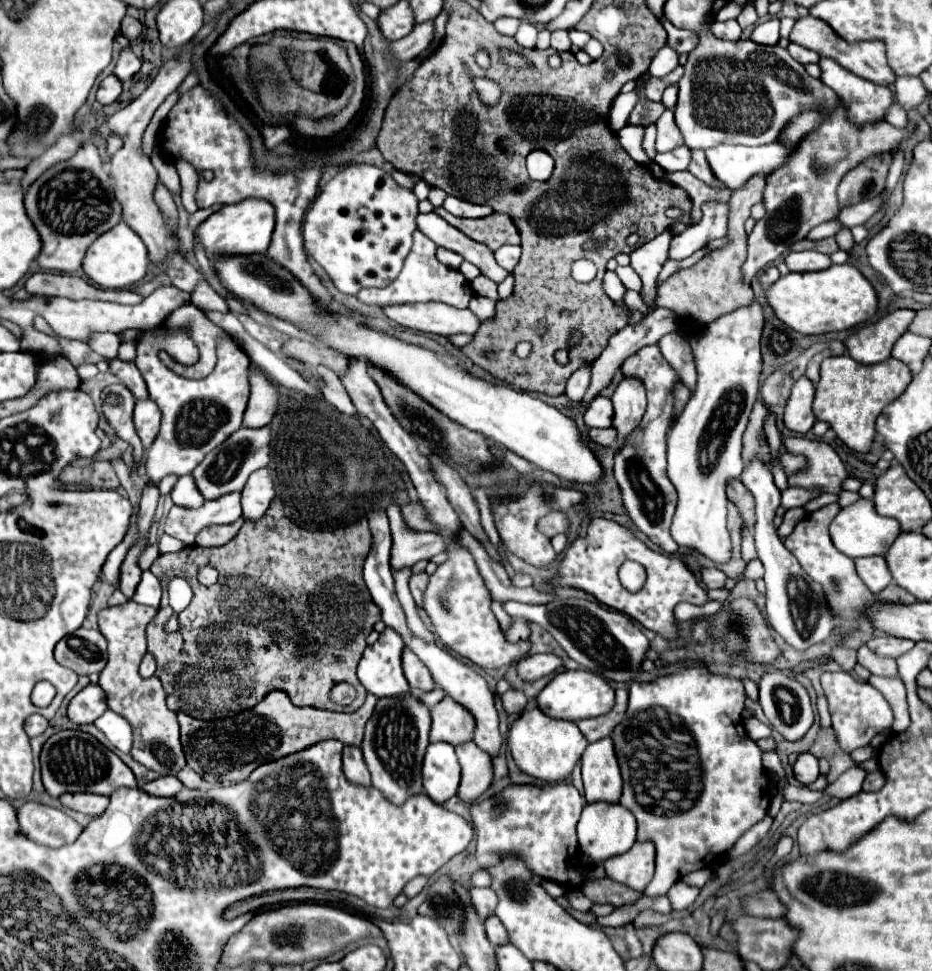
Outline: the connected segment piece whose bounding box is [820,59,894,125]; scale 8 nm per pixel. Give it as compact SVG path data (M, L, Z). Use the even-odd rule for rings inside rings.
M820 59L820 69L820 79L830 89L842 91L842 97L848 105L848 119L852 123L866 125L886 119L888 107L894 103L890 89L856 77L832 59Z

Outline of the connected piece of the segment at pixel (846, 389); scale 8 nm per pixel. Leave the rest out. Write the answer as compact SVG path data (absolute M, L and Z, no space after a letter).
M850 355L828 357L820 367L820 381L816 385L814 413L818 421L830 423L836 435L856 453L868 453L874 439L874 423L880 411L896 397L904 393L912 373L908 365L898 359L886 359L876 365L860 365Z

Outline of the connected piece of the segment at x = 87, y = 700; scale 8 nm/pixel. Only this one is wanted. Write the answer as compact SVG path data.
M90 683L84 687L68 705L68 717L76 725L84 723L94 723L104 711L108 709L106 705L106 695L100 685Z

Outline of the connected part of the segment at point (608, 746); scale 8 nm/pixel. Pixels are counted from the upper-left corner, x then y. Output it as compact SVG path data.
M606 737L596 743L590 743L582 753L580 765L586 801L618 803L622 793L622 777L612 749L612 739Z

